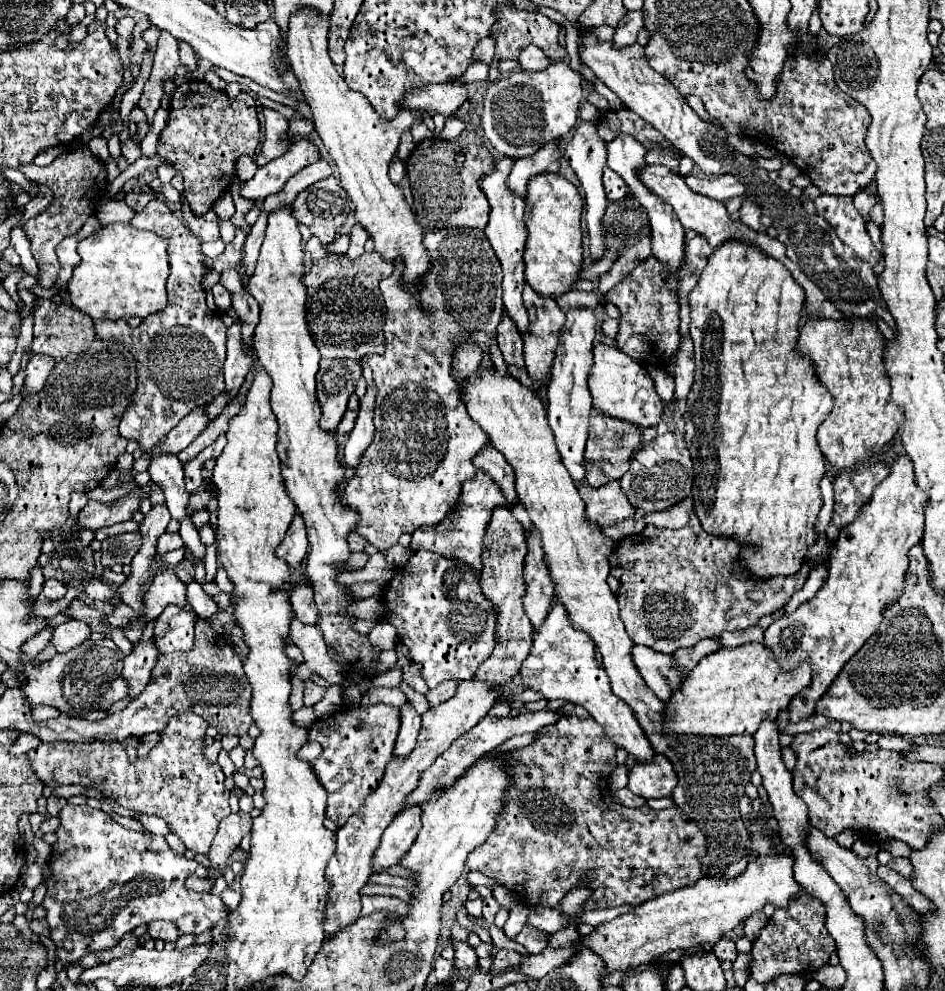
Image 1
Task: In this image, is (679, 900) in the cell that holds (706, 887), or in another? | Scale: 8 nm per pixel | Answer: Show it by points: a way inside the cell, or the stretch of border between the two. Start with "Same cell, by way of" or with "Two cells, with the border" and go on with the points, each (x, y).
Same cell, by way of (691, 895)

